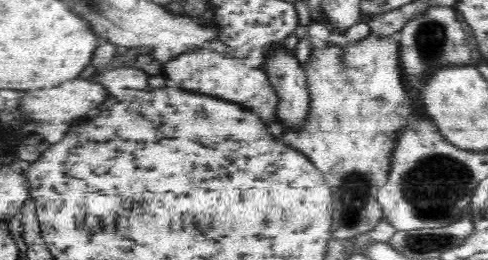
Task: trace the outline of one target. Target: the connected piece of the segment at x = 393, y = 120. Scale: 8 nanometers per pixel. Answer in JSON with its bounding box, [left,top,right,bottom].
[280,31,414,241]

